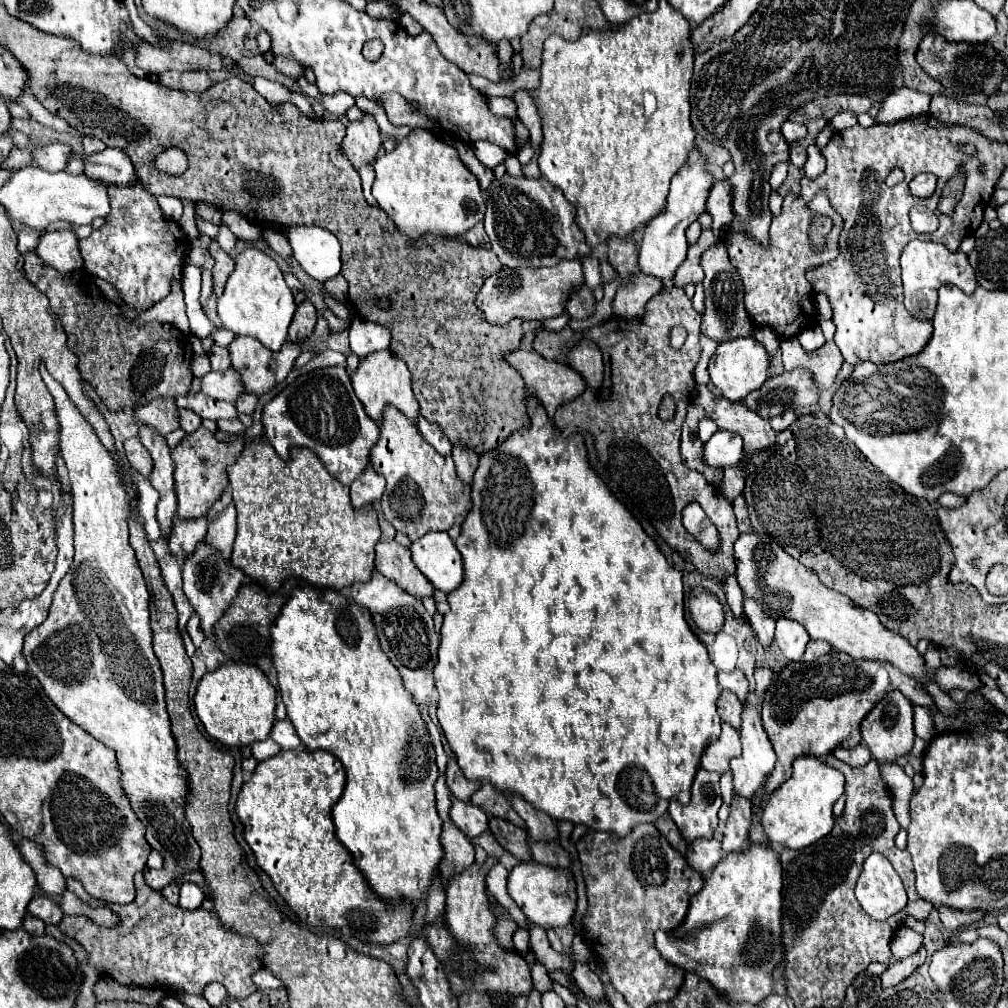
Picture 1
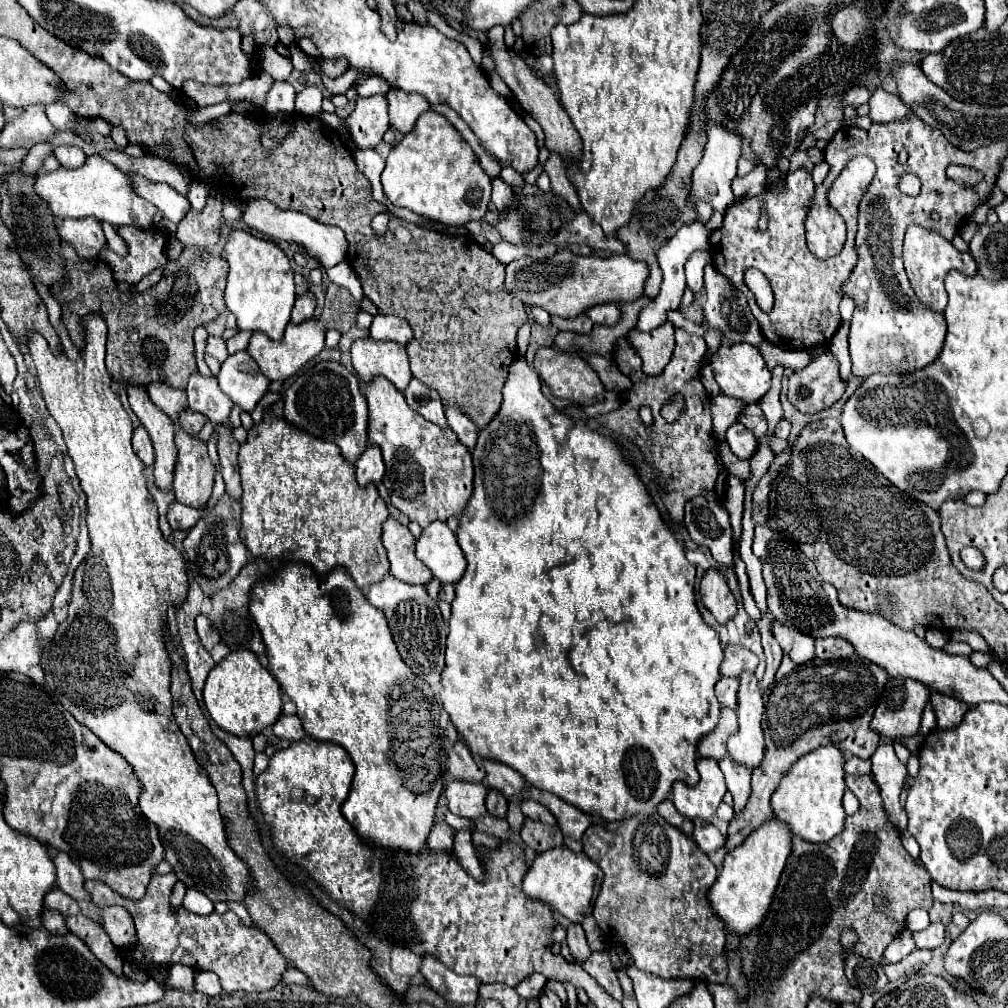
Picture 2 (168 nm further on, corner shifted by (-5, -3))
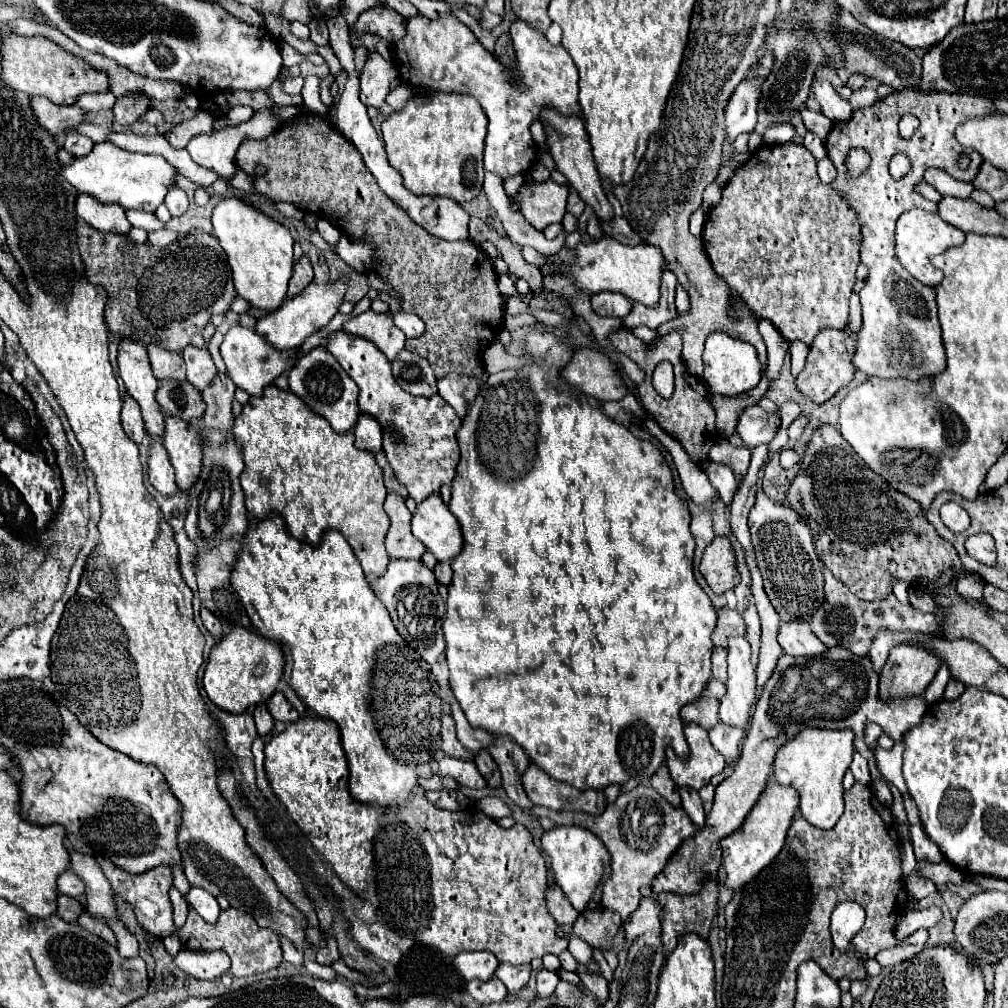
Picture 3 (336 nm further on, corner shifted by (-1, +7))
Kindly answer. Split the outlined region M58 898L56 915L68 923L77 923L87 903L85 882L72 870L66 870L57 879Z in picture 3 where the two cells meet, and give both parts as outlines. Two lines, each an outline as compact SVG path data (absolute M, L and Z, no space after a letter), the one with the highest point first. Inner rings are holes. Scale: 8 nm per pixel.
M66 870L57 879L57 888L59 895L71 896L76 898L82 905L87 903L86 885L85 882L77 876L72 870Z
M58 895L56 915L60 916L62 920L68 923L77 923L79 916L83 915L85 911L85 905L76 898L71 896Z

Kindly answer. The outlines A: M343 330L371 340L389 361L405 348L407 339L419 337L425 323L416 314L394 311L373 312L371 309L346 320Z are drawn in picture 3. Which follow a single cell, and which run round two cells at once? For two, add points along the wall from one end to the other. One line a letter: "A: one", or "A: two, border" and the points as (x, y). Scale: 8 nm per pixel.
A: two, border (392, 313), (393, 323), (407, 338)

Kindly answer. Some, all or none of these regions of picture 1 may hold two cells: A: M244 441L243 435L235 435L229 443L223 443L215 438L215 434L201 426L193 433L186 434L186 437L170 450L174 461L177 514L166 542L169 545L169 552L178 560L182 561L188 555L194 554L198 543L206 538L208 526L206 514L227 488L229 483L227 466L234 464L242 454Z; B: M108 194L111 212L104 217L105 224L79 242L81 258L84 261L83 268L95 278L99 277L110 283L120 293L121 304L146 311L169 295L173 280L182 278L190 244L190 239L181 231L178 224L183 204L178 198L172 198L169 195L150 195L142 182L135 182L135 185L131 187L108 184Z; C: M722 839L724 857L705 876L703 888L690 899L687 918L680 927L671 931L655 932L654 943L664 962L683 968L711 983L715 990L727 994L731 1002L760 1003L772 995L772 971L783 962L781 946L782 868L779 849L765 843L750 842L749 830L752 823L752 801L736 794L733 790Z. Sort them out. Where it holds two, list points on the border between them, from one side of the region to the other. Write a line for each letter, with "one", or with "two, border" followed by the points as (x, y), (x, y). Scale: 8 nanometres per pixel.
A: two, border (205, 516), (190, 518), (176, 518)
B: two, border (154, 196), (162, 214), (167, 219), (177, 222)
C: two, border (750, 842), (747, 848), (741, 852), (724, 854)

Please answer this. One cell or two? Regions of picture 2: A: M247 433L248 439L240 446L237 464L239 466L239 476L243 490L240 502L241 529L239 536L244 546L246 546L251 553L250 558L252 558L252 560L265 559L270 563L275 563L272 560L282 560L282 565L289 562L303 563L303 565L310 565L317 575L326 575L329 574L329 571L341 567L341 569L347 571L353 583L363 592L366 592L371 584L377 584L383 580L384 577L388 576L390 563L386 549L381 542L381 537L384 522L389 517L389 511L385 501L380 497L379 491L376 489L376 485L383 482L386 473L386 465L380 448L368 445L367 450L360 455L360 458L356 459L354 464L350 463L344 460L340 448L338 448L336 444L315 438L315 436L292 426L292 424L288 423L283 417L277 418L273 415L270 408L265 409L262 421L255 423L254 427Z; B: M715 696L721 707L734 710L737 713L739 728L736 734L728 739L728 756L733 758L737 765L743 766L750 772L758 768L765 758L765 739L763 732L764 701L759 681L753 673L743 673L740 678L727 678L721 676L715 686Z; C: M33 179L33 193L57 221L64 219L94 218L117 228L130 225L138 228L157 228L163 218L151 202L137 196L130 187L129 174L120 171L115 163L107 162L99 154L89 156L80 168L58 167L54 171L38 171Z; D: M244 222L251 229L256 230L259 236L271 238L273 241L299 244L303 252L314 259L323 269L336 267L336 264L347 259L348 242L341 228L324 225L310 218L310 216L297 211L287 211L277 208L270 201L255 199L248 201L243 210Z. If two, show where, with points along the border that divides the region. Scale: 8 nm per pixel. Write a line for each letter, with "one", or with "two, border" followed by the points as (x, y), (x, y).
A: two, border (354, 464), (357, 483), (362, 488), (369, 484), (375, 485)
B: two, border (739, 679), (737, 708), (735, 711)
C: one
D: one

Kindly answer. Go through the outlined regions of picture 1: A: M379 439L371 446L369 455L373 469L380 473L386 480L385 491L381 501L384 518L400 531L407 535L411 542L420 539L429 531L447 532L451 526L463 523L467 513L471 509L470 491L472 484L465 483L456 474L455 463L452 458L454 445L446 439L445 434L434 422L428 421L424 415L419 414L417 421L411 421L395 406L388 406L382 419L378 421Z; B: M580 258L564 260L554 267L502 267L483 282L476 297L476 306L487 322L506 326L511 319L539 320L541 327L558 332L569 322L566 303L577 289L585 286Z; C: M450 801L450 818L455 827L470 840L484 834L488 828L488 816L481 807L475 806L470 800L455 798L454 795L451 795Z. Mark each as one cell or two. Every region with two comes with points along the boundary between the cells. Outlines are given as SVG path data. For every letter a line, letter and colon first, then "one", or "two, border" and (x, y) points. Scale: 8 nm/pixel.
A: two, border (416, 422), (419, 433), (440, 454), (451, 454)
B: two, border (566, 312), (552, 317), (539, 321)
C: one

